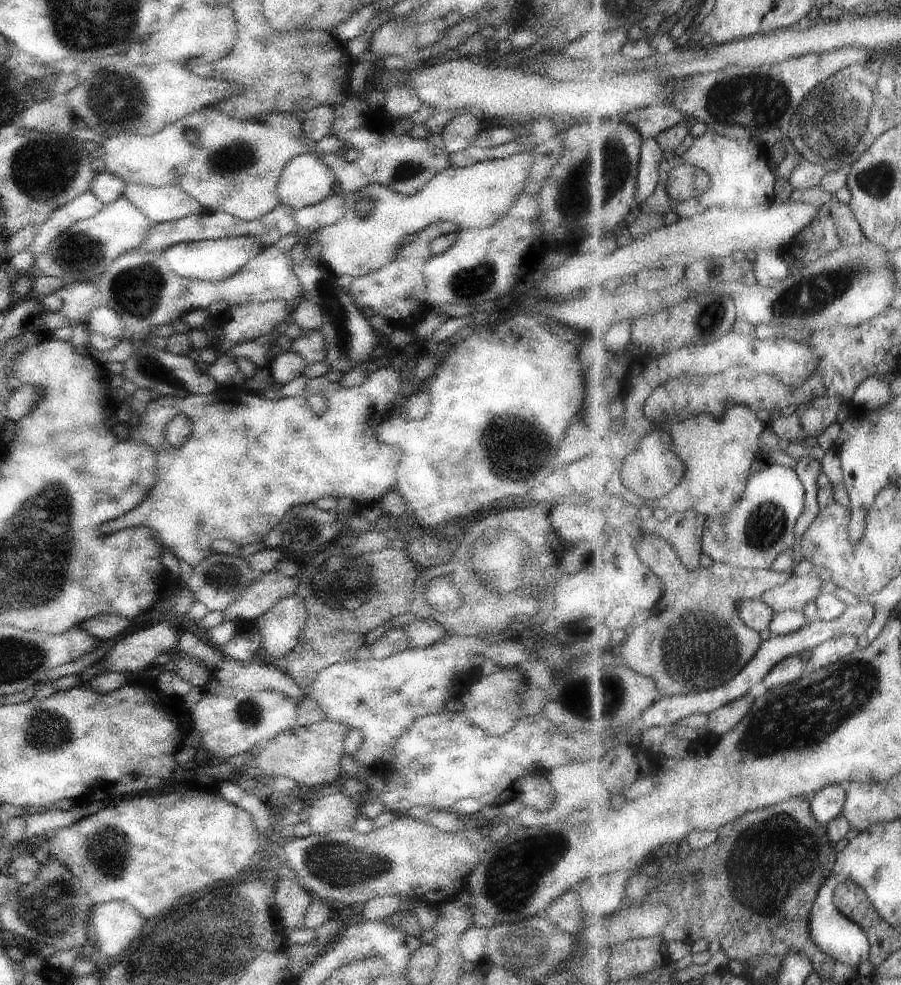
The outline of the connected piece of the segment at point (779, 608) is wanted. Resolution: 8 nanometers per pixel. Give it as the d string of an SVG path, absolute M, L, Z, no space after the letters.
M814 572L794 576L791 582L764 596L762 600L778 613L803 611L812 598L818 598L822 594L822 584L824 582Z

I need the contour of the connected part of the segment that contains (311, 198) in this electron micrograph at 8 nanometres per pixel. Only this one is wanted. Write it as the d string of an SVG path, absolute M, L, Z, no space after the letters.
M317 154L299 155L282 174L279 185L281 205L289 205L295 212L318 205L334 194L335 182L333 171Z

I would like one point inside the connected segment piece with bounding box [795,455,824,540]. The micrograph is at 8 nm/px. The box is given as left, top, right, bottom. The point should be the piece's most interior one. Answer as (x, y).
(809, 468)

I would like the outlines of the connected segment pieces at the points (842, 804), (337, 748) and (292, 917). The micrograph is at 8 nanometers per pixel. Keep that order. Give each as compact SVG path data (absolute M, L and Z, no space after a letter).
M831 785L810 798L814 817L826 826L845 813L849 792L840 785Z
M329 719L310 726L295 726L272 738L262 750L255 752L253 759L258 762L261 772L268 777L289 777L304 786L342 782L345 776L341 762L345 756L345 742L350 732L348 724Z
M285 877L278 878L275 900L280 908L286 928L288 930L304 929L303 920L314 897L304 890L298 880L287 881Z

